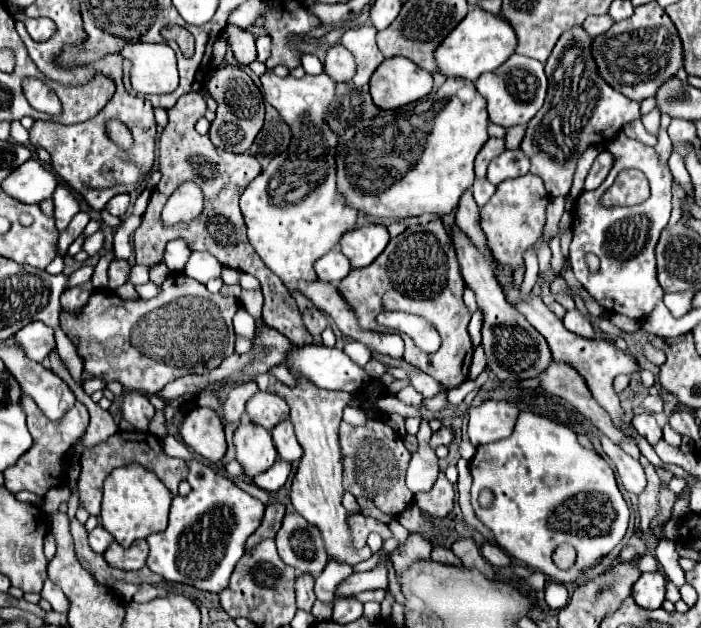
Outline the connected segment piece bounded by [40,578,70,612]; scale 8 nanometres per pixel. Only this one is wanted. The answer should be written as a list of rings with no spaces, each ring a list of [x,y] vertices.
[[[46,578],[40,596],[52,604],[52,610],[56,610],[56,612],[68,612],[70,602],[68,602],[66,594],[64,594],[64,592],[62,592],[62,590],[52,582],[52,580]]]

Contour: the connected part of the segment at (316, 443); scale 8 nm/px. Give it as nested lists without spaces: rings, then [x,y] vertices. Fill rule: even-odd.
[[[270,372],[258,374],[256,384],[262,392],[272,392],[284,398],[290,406],[290,420],[296,430],[296,438],[304,450],[298,470],[292,480],[292,492],[290,500],[294,510],[304,516],[310,524],[316,524],[324,536],[324,544],[328,548],[328,556],[336,558],[340,562],[346,562],[350,566],[368,560],[372,556],[370,546],[364,546],[360,550],[350,548],[350,530],[346,522],[346,508],[340,504],[340,496],[344,494],[344,488],[340,484],[342,480],[342,454],[340,454],[340,442],[338,442],[338,426],[342,422],[342,410],[350,402],[348,392],[332,392],[314,386],[304,376],[296,376],[296,386],[290,388],[276,380]]]

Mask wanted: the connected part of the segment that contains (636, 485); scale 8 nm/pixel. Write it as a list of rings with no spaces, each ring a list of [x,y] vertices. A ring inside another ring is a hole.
[[[600,434],[600,442],[602,442],[602,450],[606,452],[606,456],[614,462],[624,488],[630,494],[640,494],[646,488],[646,478],[644,478],[644,468],[638,460],[634,460],[630,454],[626,454],[620,446],[612,444],[610,438],[606,438],[604,434]]]

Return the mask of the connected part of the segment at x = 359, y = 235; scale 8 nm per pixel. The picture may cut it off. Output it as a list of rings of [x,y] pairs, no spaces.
[[[368,224],[346,232],[340,238],[340,246],[342,246],[342,254],[350,260],[352,268],[364,268],[372,264],[378,258],[378,254],[382,254],[388,240],[390,236],[386,226]]]

